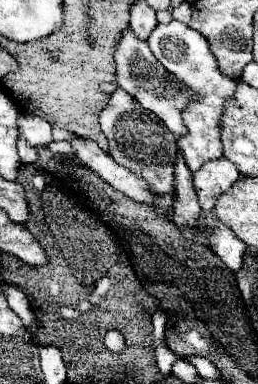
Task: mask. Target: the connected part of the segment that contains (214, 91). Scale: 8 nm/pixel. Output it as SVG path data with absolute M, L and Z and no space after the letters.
M171 21L167 25L157 25L147 43L149 43L153 55L157 57L157 61L167 71L171 71L175 77L179 77L197 95L197 101L191 101L183 113L183 121L185 121L189 133L179 137L179 141L177 141L187 167L195 173L203 163L207 163L211 159L219 159L223 155L221 113L223 113L225 101L233 99L237 83L233 79L221 75L221 71L217 67L217 59L209 51L205 37L201 33L193 31L185 23Z

